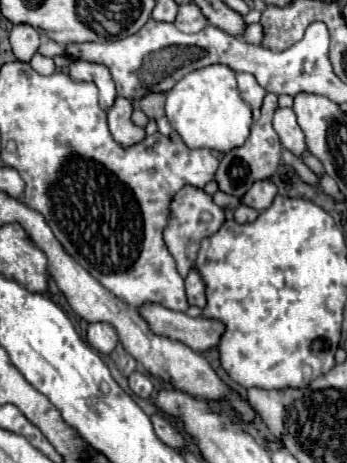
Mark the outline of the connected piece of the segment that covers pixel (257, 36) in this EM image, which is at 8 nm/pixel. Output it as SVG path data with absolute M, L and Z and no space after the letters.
M261 23L249 25L247 31L245 31L245 35L243 35L243 39L245 39L247 43L253 43L253 45L259 45L259 43L263 41L263 37L265 37L265 31L261 29Z

